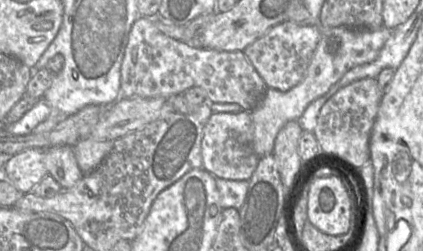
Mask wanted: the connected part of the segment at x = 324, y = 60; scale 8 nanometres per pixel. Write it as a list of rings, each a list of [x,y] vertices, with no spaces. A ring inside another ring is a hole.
[[[321,27],[321,37],[304,79],[285,92],[267,88],[259,104],[252,111],[248,111],[254,128],[253,147],[259,158],[272,154],[275,139],[281,128],[289,121],[299,120],[305,109],[325,95],[346,72],[376,60],[390,35],[391,30],[386,27],[377,30]]]

